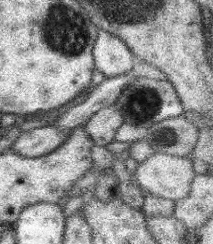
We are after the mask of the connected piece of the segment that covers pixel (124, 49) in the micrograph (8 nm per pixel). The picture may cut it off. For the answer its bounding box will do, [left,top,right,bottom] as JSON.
[92,29,137,78]

